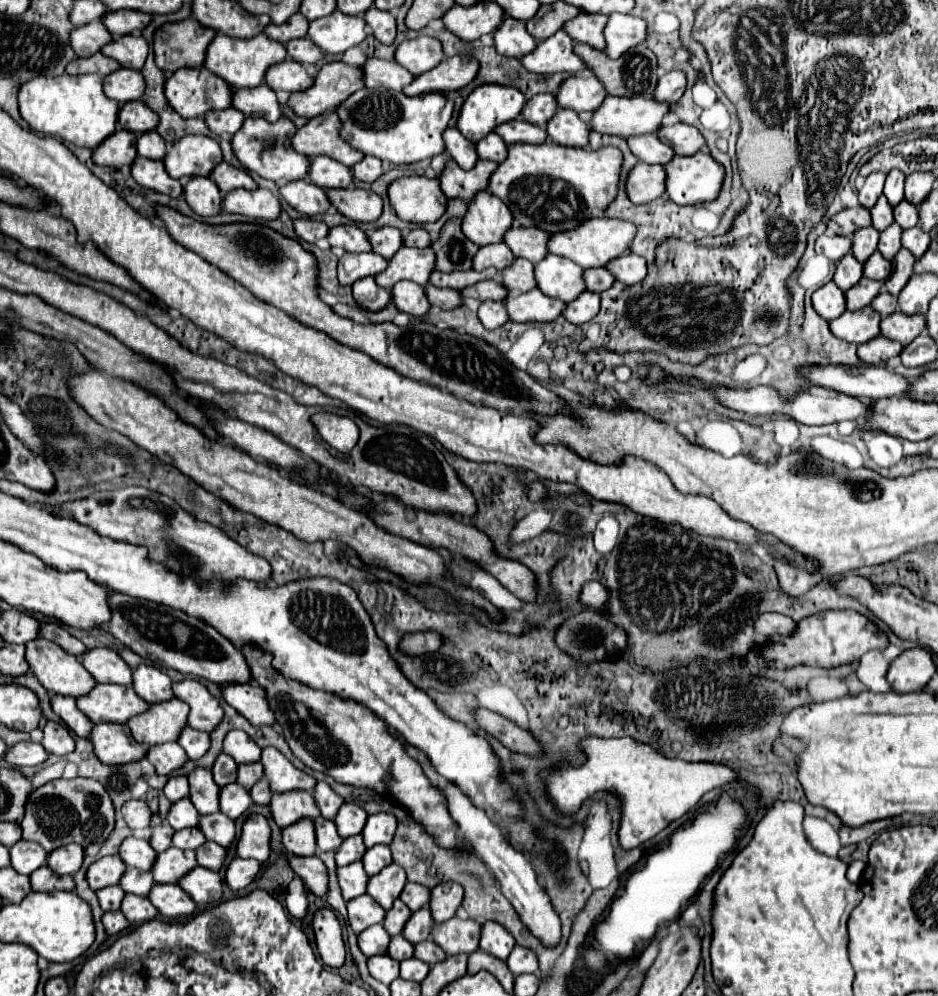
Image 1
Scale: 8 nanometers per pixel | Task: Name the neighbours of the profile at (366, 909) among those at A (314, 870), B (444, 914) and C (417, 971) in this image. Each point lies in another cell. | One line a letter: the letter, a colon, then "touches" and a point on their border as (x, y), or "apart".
A: apart
B: apart
C: apart

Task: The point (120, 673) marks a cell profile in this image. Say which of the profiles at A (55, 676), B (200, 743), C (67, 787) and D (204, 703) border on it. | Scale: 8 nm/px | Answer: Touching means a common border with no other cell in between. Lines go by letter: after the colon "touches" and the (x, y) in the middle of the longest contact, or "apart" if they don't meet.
A: touches (88, 671)
B: apart
C: apart
D: apart

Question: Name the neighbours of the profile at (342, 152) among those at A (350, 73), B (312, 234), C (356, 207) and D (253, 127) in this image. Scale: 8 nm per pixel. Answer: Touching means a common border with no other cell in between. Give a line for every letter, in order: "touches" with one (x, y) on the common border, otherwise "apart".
A: touches (322, 113)
B: apart
C: apart
D: touches (296, 150)

